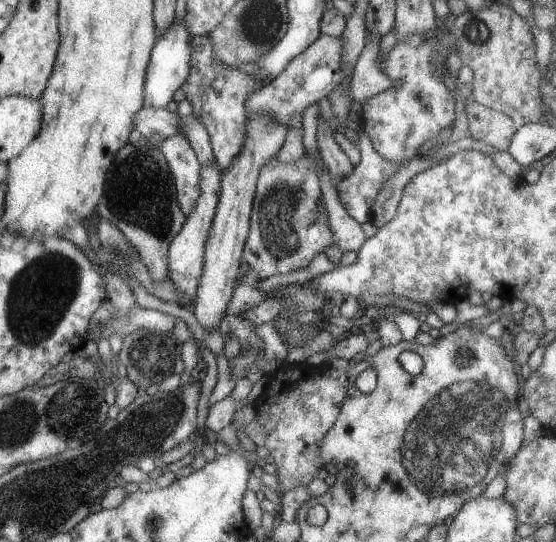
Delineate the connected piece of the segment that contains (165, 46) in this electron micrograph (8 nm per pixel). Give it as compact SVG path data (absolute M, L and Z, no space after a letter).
M182 19L176 21L166 30L152 48L144 76L142 103L153 108L165 108L172 101L175 91L183 84L188 75L189 39Z

